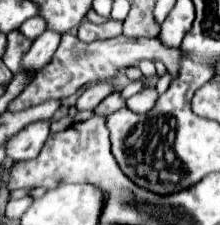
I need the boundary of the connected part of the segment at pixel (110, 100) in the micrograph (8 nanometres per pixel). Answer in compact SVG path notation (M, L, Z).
M114 92L114 94L110 94L108 98L104 98L94 112L100 114L100 116L108 116L110 112L116 112L118 108L124 108L124 106L126 106L126 100L124 100L118 92Z

